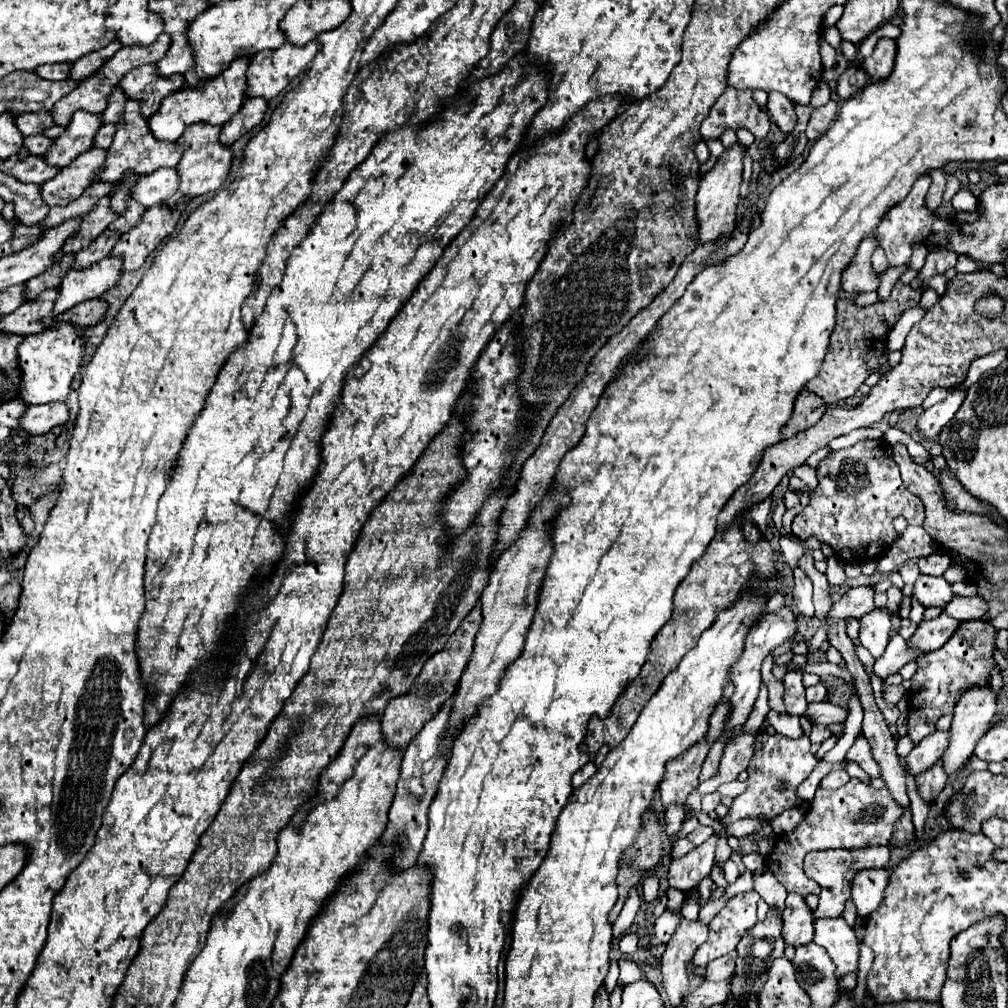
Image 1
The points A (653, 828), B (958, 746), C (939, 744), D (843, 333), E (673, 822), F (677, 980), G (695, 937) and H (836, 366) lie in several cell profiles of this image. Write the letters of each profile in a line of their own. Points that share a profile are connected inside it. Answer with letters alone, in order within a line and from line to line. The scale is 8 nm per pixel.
A
B
C
D H
E
F G

